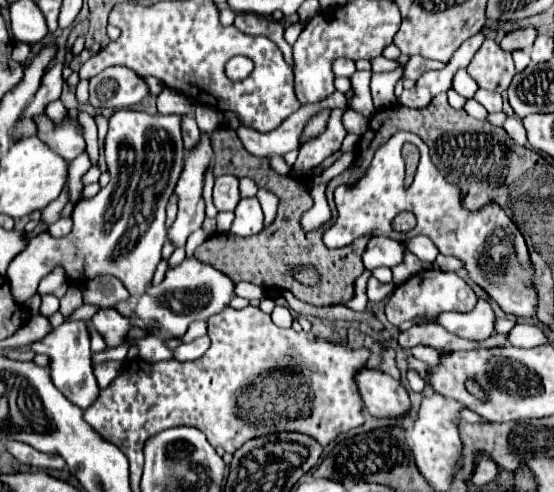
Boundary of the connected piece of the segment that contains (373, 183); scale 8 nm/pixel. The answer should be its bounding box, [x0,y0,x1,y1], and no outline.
[323,133,537,319]

